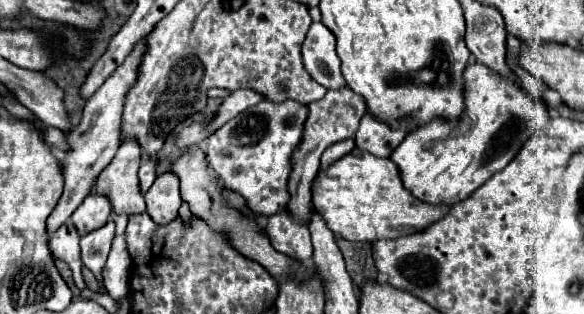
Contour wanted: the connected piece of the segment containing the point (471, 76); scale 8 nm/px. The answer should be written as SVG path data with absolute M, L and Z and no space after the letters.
M471 63L463 77L467 95L461 119L435 119L435 123L431 121L411 131L391 153L403 185L425 203L459 203L467 199L493 173L501 171L549 119L545 103L535 103L523 87L513 85L481 63Z

